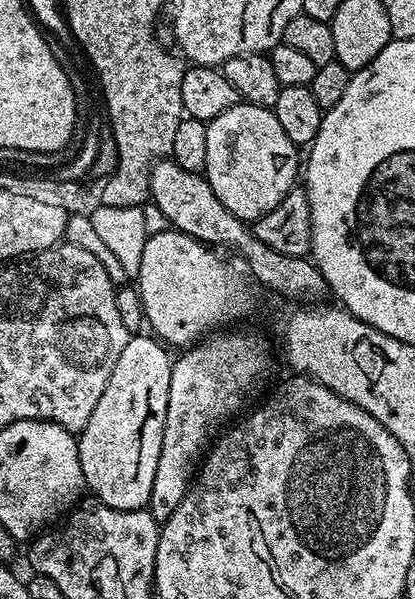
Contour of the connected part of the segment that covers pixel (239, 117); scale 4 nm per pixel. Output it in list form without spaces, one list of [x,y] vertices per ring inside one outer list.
[[[238,101],[226,113],[214,117],[206,127],[206,161],[203,174],[206,176],[210,189],[214,189],[214,197],[234,213],[234,217],[245,221],[261,219],[270,209],[286,197],[288,191],[293,190],[298,172],[302,167],[302,159],[296,156],[297,144],[286,137],[282,125],[278,125],[275,110],[270,107],[259,107],[253,103]]]

